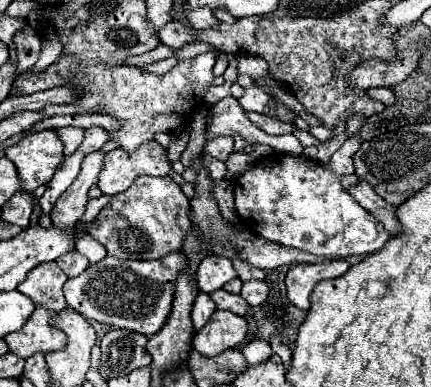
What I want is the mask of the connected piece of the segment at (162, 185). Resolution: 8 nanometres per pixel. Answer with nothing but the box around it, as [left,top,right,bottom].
[87,175,191,259]

